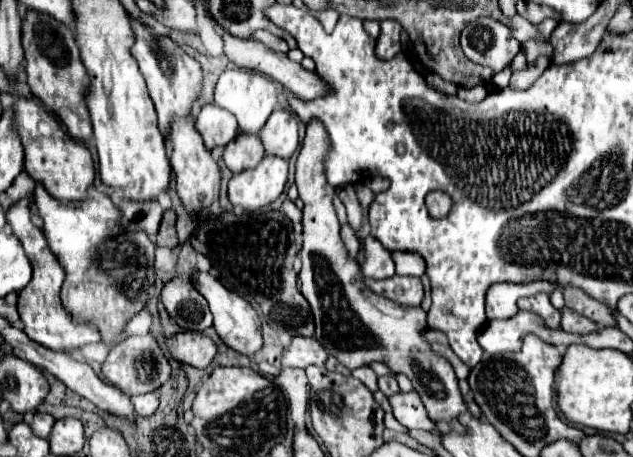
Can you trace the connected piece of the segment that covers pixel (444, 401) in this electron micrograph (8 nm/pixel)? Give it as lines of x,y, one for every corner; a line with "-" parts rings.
312,121
306,129
306,137
296,161
296,185
300,199
304,201
300,289
314,315
316,339
322,343
328,355
334,355
348,369
380,361
392,371
408,375
414,389
422,397
430,419
444,421
450,425
450,429
464,433
458,415
466,411
466,403
462,399
454,369
444,357
432,353
430,345
422,337
422,331
428,329
426,313
422,307
398,307
394,301
386,301
386,297
366,289
366,285
362,285
358,261
348,255
348,249
340,239
340,223
332,205
334,187
328,185
322,171
322,161
328,151
326,135
328,133
322,123

